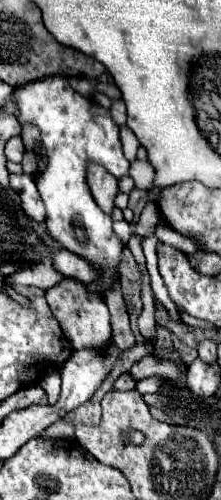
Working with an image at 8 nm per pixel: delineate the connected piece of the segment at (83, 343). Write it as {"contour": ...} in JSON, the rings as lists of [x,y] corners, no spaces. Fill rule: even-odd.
{"contour":[[[61,280],[55,288],[51,288],[45,294],[53,316],[59,320],[67,340],[73,344],[75,350],[79,348],[87,348],[87,350],[95,350],[95,352],[105,352],[109,348],[111,342],[111,324],[109,324],[109,310],[107,304],[89,294],[85,284],[77,284],[77,280]]]}

